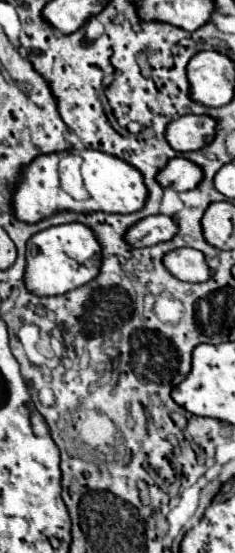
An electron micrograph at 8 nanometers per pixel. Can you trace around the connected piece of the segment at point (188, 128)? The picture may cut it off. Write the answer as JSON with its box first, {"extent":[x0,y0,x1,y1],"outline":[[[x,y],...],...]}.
{"extent":[165,115,215,153],"outline":[[[183,115],[171,121],[165,129],[165,139],[177,153],[195,151],[211,143],[215,135],[215,121],[211,117]]]}

